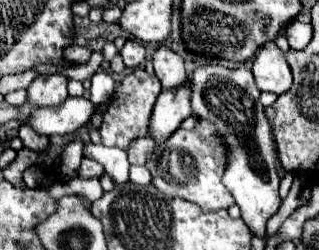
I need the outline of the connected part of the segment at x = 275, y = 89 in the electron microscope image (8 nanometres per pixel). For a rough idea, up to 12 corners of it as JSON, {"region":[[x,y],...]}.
{"region":[[265,44],[253,60],[253,76],[263,92],[285,94],[291,68],[285,54]]}

